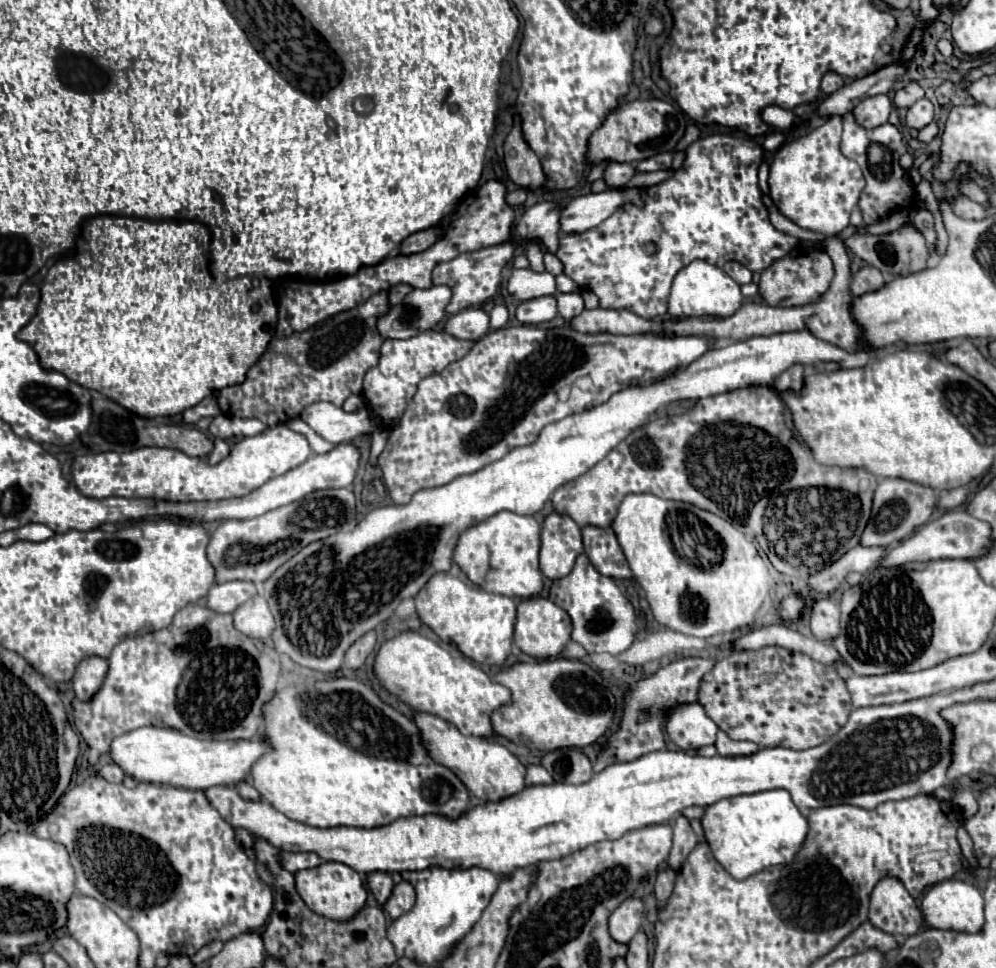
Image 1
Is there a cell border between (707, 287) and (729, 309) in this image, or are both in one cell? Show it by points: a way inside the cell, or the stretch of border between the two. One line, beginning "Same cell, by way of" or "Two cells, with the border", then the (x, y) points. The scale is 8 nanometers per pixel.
Same cell, by way of (705, 289), (714, 298), (719, 306)

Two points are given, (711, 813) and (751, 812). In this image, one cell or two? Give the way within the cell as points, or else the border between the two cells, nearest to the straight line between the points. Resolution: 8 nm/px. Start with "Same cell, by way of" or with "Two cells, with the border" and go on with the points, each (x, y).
Same cell, by way of (711, 812), (732, 812)

